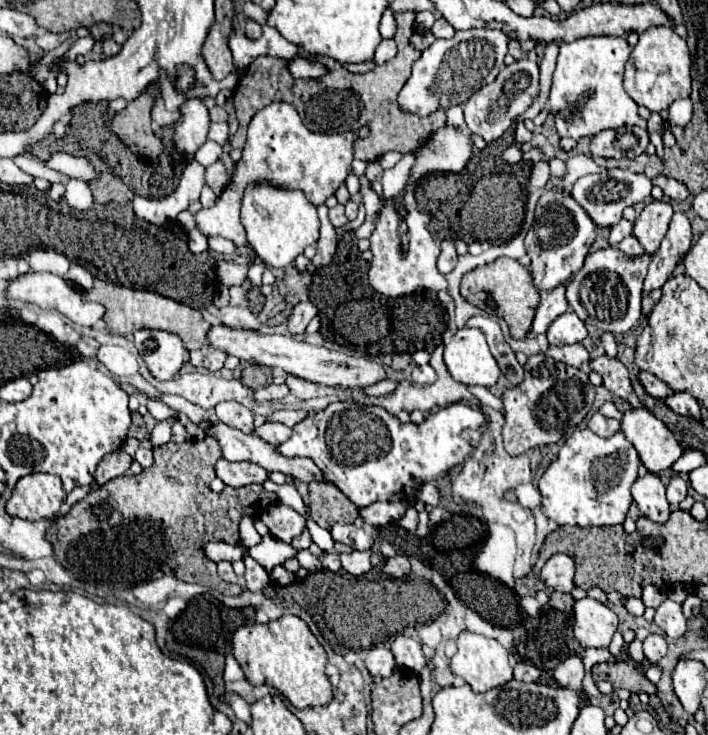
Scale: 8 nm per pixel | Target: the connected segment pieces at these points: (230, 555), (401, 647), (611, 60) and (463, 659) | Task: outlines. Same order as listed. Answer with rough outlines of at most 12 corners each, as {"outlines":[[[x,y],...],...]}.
{"outlines":[[[206,543],[204,553],[212,561],[244,559],[242,543]],[[408,635],[392,639],[398,665],[418,673],[426,663],[422,645]],[[622,37],[560,45],[550,109],[560,137],[646,127],[622,87]],[[464,631],[450,659],[476,693],[512,679],[496,639]]]}

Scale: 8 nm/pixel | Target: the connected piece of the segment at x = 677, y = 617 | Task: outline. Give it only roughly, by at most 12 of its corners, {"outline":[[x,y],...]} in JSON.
{"outline":[[664,599],[654,623],[666,635],[684,635],[680,603]]}

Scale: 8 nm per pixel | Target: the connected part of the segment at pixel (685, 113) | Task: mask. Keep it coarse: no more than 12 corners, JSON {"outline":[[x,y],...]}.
{"outline":[[690,99],[670,105],[670,123],[684,127],[692,119]]}

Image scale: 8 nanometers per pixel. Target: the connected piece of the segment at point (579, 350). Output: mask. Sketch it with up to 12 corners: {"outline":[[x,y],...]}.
{"outline":[[582,343],[550,347],[546,355],[572,367],[590,361]]}

